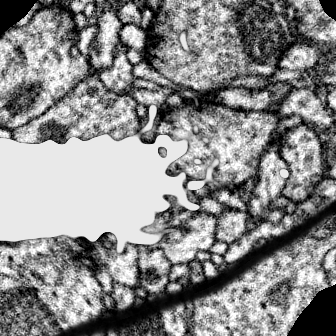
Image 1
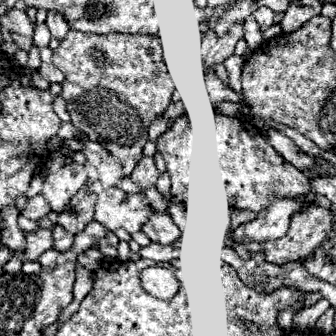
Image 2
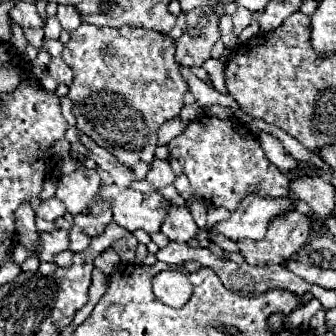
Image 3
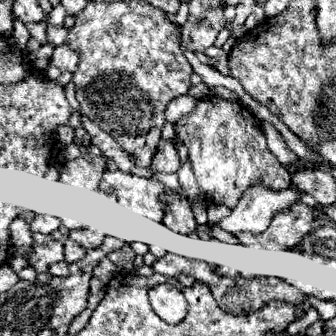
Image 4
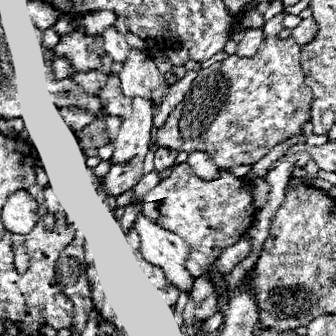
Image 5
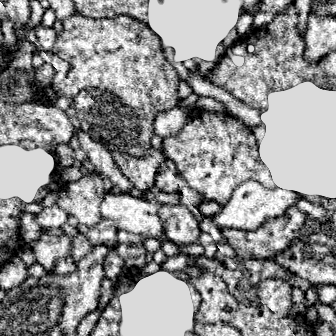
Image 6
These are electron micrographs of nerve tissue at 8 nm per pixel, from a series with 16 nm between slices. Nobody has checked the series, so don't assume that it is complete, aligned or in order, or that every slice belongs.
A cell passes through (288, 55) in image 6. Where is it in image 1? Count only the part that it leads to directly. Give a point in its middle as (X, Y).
(206, 39)

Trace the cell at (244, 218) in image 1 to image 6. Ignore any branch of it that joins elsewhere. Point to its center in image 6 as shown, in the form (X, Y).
(183, 227)

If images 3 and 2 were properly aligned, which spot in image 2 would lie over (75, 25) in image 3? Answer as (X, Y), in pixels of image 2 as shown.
(64, 32)

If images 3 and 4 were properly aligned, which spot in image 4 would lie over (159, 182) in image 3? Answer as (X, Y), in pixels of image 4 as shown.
(163, 168)

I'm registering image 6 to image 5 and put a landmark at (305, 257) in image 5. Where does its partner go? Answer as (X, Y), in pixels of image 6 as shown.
(284, 83)

